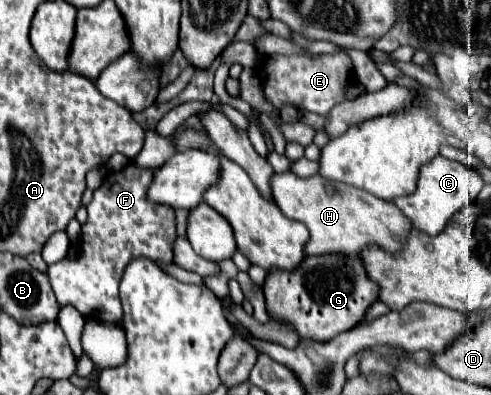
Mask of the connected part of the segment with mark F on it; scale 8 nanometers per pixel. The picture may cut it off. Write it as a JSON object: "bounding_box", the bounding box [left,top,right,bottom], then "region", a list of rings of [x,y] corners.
{"bounding_box":[48,163,176,325],"region":[[[130,163],[128,167],[110,173],[94,191],[88,209],[88,221],[82,227],[76,259],[62,259],[48,267],[48,279],[60,307],[72,305],[90,319],[122,325],[122,305],[118,297],[118,283],[122,271],[138,255],[152,261],[172,263],[170,247],[176,239],[174,211],[170,207],[154,207],[146,203],[146,187],[154,171],[142,171]]]}

